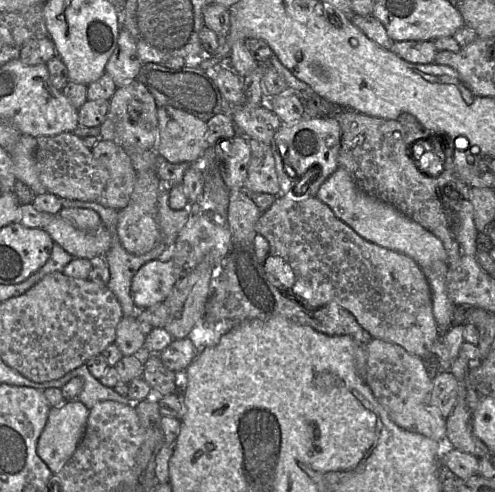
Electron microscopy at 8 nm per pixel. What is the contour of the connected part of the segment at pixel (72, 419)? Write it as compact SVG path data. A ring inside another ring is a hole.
M78 400L52 407L38 439L37 455L55 474L74 454L87 425L89 409Z

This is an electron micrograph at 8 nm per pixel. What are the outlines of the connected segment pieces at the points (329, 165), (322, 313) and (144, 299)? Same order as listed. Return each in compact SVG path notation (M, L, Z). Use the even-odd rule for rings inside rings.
M333 117L303 118L295 123L282 124L275 135L278 137L276 146L281 152L281 164L294 179L296 176L301 179L294 188L295 193L300 194L302 187L305 191L316 177L316 187L321 187L338 168L341 127Z
M328 304L316 309L305 309L297 314L296 322L309 326L316 332L330 335L348 335L357 344L366 345L373 337L346 309L338 304Z
M153 260L133 276L131 295L138 310L163 303L185 273L172 260Z

